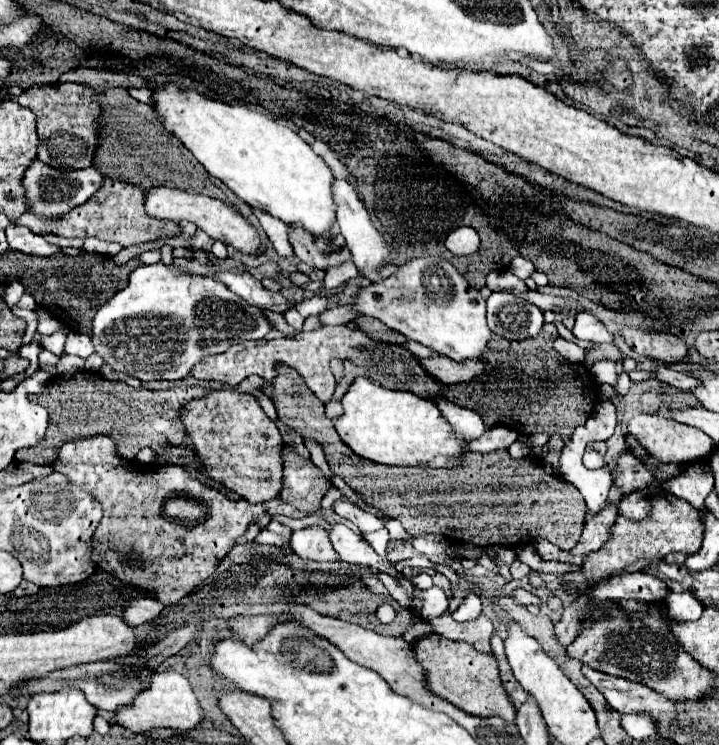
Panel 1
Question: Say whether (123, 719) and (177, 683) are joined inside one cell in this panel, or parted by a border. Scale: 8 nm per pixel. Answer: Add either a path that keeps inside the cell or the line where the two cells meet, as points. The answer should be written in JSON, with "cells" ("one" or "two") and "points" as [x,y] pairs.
{"cells":"one","points":[[156,710]]}

